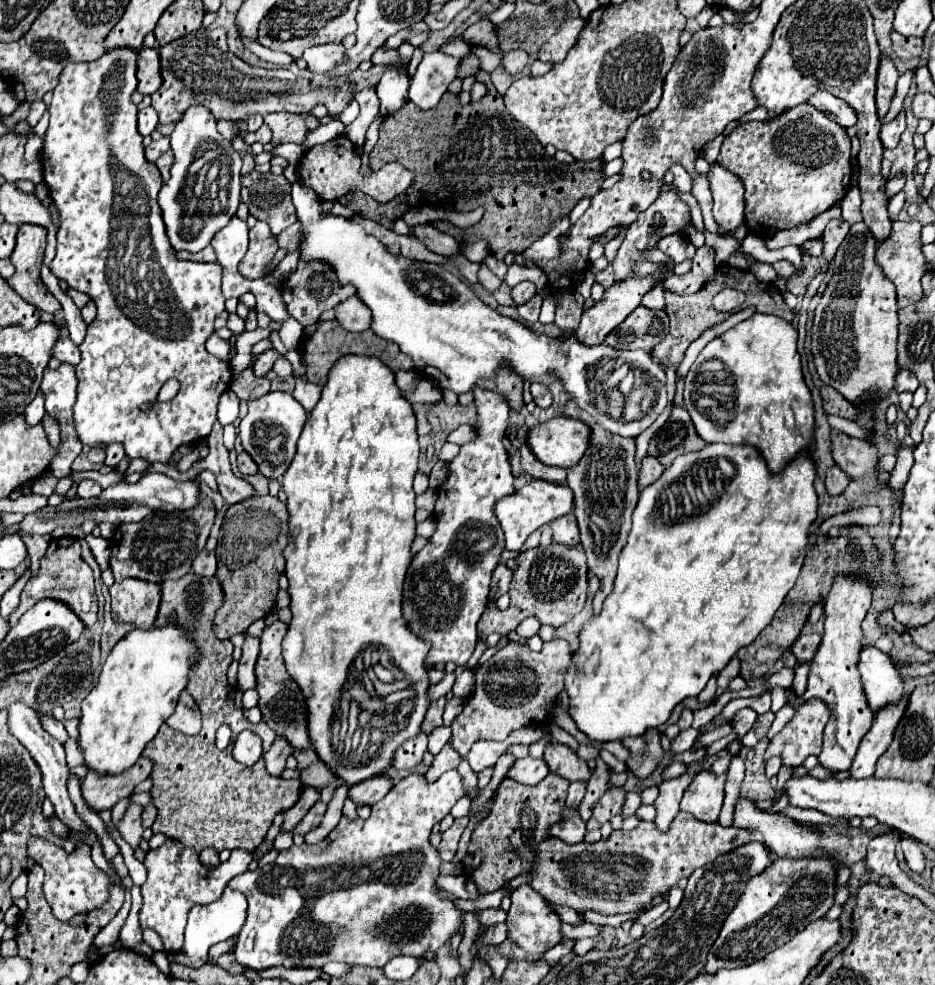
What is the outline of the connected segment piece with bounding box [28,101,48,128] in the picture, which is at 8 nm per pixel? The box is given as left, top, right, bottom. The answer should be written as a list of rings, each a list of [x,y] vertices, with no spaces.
[[[43,101],[34,102],[32,104],[32,110],[30,110],[30,116],[28,116],[28,124],[34,128],[47,109],[48,107]]]

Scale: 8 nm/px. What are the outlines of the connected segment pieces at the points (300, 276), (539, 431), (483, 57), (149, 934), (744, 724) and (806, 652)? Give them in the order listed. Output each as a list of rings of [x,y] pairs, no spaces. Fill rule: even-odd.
[[[298,262],[296,272],[288,280],[282,282],[282,298],[288,306],[288,312],[304,328],[314,324],[324,310],[334,308],[336,304],[340,304],[354,292],[356,290],[352,290],[352,286],[340,286],[340,282],[336,282],[336,274],[332,274],[332,270],[328,270],[328,266],[324,266],[324,262],[312,262],[312,266],[304,266],[304,262]]]
[[[560,416],[530,428],[526,440],[540,462],[572,468],[590,446],[590,426],[582,420]]]
[[[476,46],[472,52],[480,58],[480,64],[482,64],[482,68],[484,68],[488,74],[492,74],[492,72],[498,68],[498,64],[500,64],[500,56],[498,56],[498,54],[494,54],[494,52],[490,52],[490,50],[482,48],[482,46]]]
[[[144,929],[142,932],[142,940],[143,942],[146,942],[152,950],[162,950],[162,940],[160,940],[160,936],[158,934],[150,929]]]
[[[750,707],[740,709],[735,714],[731,724],[738,738],[742,738],[752,728],[757,717],[757,713]]]
[[[800,634],[798,636],[798,640],[792,644],[792,652],[796,654],[798,664],[812,660],[812,656],[820,644],[820,638],[822,636],[818,636],[818,634]]]

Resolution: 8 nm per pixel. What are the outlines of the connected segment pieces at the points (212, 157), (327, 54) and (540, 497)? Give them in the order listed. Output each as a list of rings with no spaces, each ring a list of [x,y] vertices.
[[[192,106],[182,114],[180,122],[176,124],[174,132],[170,134],[170,144],[174,150],[174,166],[172,166],[172,176],[170,180],[162,186],[158,194],[162,218],[168,230],[170,244],[174,250],[188,250],[188,252],[198,252],[206,248],[212,240],[212,236],[220,230],[220,226],[226,226],[228,220],[236,214],[236,208],[240,204],[240,168],[242,160],[240,154],[232,148],[228,140],[222,138],[222,134],[216,128],[216,118],[206,106]]]
[[[326,44],[326,46],[310,46],[304,50],[302,58],[312,72],[328,72],[334,70],[346,58],[346,48],[342,44]]]
[[[532,480],[524,488],[516,490],[514,494],[500,498],[494,506],[494,512],[496,512],[496,518],[504,530],[504,536],[506,536],[506,549],[518,552],[534,530],[542,528],[544,524],[548,524],[556,518],[562,518],[566,514],[574,514],[574,494],[568,484]]]

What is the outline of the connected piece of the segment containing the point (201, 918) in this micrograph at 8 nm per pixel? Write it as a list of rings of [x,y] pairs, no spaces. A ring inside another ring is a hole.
[[[230,888],[224,890],[222,898],[210,904],[196,904],[190,914],[188,914],[188,926],[186,926],[186,938],[184,938],[184,946],[180,952],[174,954],[174,962],[176,964],[184,964],[190,968],[200,968],[208,962],[208,950],[210,946],[228,940],[230,936],[236,936],[240,932],[240,928],[244,926],[244,918],[246,918],[246,898],[240,892],[234,892]]]

